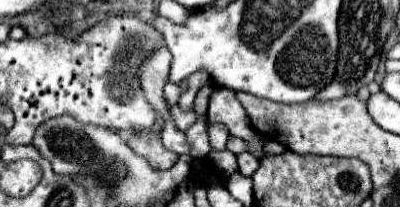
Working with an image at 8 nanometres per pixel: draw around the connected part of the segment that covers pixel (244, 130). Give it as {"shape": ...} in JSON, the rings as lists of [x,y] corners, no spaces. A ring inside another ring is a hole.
{"shape":[[[216,87],[212,91],[210,103],[208,103],[208,121],[222,121],[224,125],[228,125],[230,135],[236,135],[244,141],[250,137],[260,137],[252,129],[252,123],[246,117],[246,111],[236,99],[236,93],[232,89]]]}

